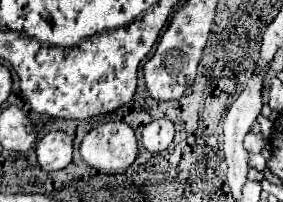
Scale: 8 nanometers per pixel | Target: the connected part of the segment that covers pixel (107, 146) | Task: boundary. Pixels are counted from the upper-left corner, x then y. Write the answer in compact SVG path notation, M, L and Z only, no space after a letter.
M110 121L94 127L80 143L80 155L90 167L104 167L114 171L132 165L138 153L136 135L130 125L122 121Z

